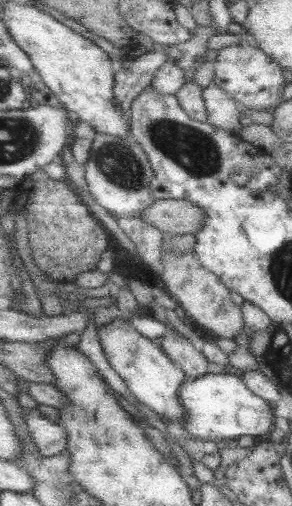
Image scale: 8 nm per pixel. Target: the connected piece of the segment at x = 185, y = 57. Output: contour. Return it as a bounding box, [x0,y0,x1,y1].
[157,26,215,70]

